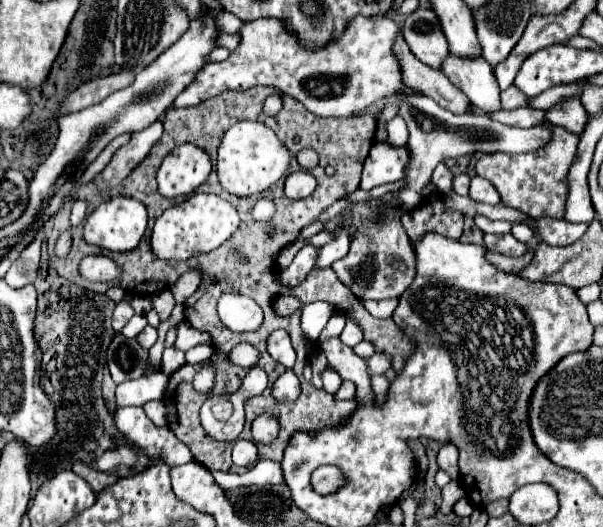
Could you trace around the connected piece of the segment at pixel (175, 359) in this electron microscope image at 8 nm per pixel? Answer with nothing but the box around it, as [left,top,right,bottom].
[163,346,185,376]

